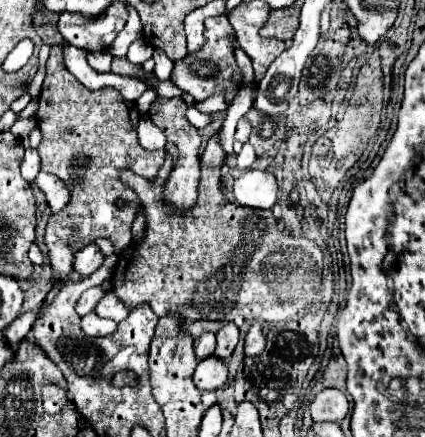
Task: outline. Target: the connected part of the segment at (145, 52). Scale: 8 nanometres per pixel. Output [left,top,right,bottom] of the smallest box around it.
[126,37,152,65]

